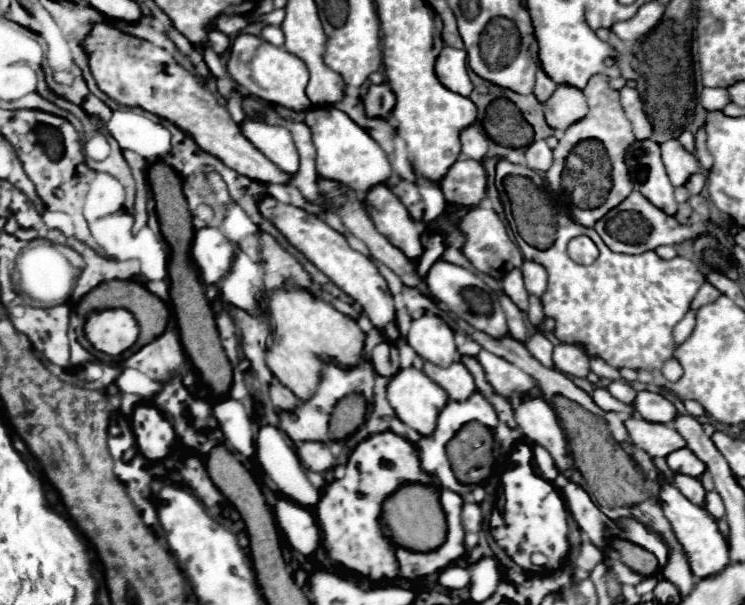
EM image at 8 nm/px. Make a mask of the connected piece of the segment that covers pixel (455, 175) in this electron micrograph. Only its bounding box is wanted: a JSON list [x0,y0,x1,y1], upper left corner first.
[440,160,486,208]

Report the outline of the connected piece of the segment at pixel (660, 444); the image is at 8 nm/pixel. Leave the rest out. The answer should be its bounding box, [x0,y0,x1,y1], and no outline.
[624,416,686,456]

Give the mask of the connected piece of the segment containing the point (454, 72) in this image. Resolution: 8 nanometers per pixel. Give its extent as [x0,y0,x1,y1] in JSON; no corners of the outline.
[434,46,472,96]

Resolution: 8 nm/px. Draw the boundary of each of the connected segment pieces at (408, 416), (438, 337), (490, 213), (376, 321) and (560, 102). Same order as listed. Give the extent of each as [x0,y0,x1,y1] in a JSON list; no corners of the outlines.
[[388,368,448,436],[408,314,458,368],[458,208,524,280],[258,196,398,342],[544,84,588,130]]

